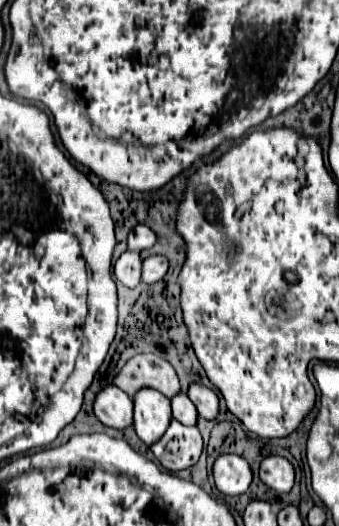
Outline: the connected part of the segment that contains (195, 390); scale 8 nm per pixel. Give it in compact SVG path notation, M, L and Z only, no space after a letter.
M192 383L188 389L188 397L196 405L200 417L214 419L218 415L218 397L212 389L208 389L200 383Z

